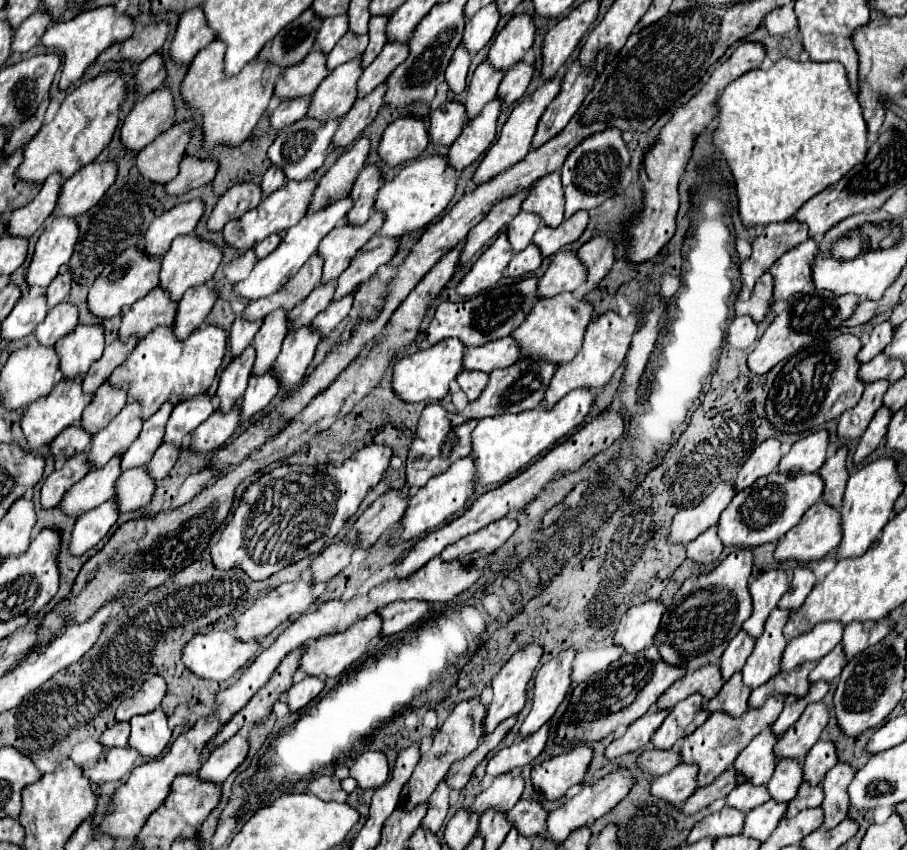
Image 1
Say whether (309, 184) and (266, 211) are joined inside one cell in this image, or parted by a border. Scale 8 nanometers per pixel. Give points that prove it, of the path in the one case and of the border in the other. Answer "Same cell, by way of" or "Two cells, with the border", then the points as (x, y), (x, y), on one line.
Same cell, by way of (287, 197)

